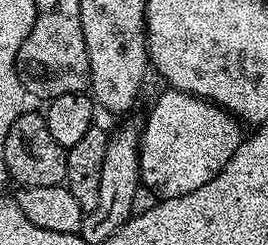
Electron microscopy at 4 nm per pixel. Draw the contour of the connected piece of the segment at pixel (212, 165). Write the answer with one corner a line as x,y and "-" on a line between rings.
164,89
164,92
156,99
156,104
148,111
148,120
142,123
142,130
140,132
140,181
145,188
156,194
160,199
181,199
186,193
194,193
194,189
202,189
202,185
210,182
215,175
223,169
226,161
230,161
230,157
234,157
234,153
238,149
240,140
242,138
241,120
237,119
235,115
231,115
229,111
219,107
216,103
209,103
207,99
197,99
195,95
186,93
185,91
177,91
175,89

